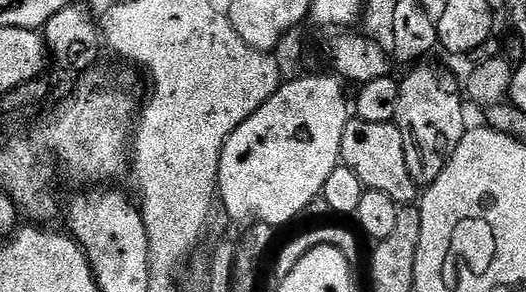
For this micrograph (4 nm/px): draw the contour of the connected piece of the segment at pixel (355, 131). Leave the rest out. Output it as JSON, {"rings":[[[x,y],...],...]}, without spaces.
{"rings":[[[356,116],[350,117],[343,128],[341,162],[364,184],[366,190],[383,192],[398,204],[413,204],[418,201],[419,187],[407,172],[407,156],[403,156],[403,136],[393,122],[371,124]]]}

